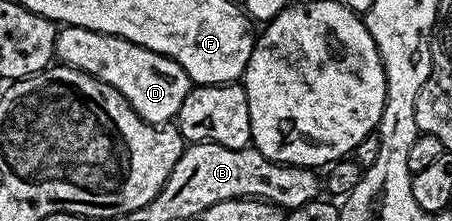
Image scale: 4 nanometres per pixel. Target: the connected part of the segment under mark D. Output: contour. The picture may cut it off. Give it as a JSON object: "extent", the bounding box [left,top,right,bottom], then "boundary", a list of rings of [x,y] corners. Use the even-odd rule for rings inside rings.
{"extent":[55,26,193,124],"boundary":[[[63,26],[56,31],[55,60],[113,86],[113,90],[137,110],[139,117],[150,124],[171,124],[179,115],[181,102],[185,102],[193,87],[182,66],[168,56],[120,36],[94,32],[81,26]]]}

